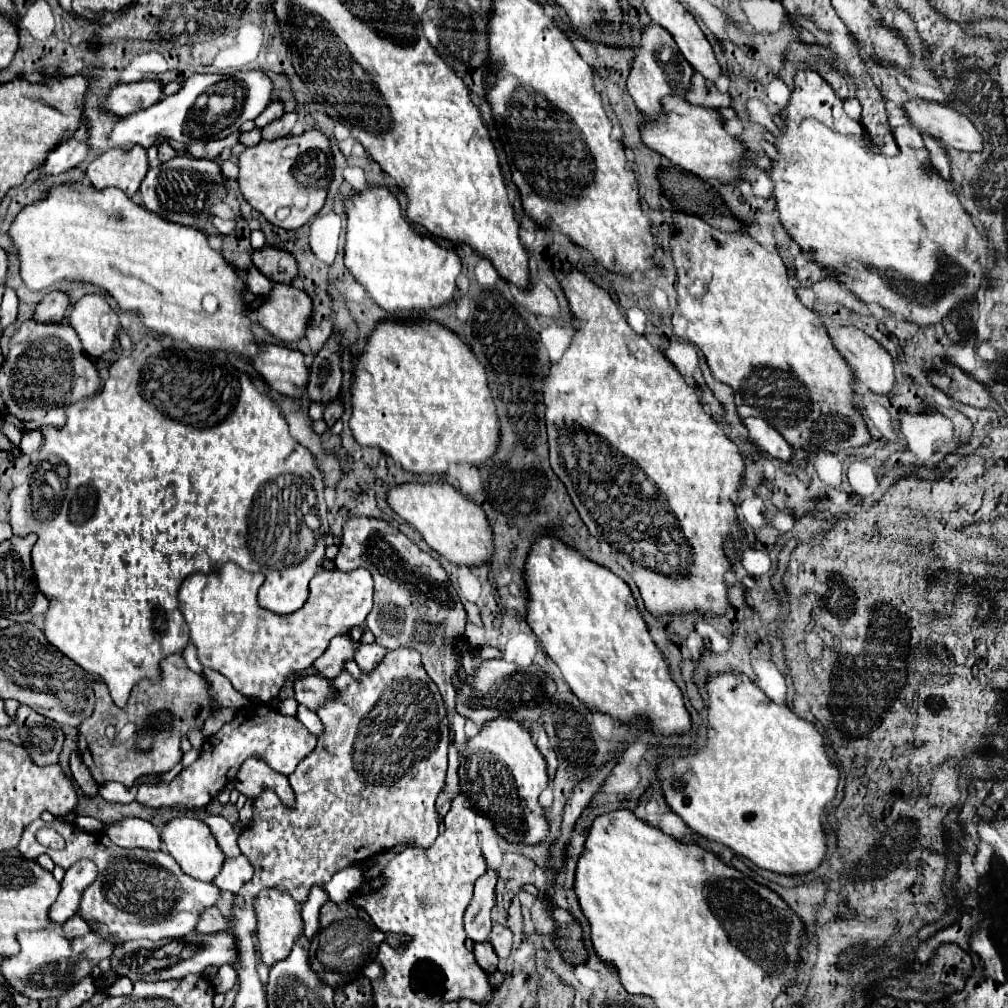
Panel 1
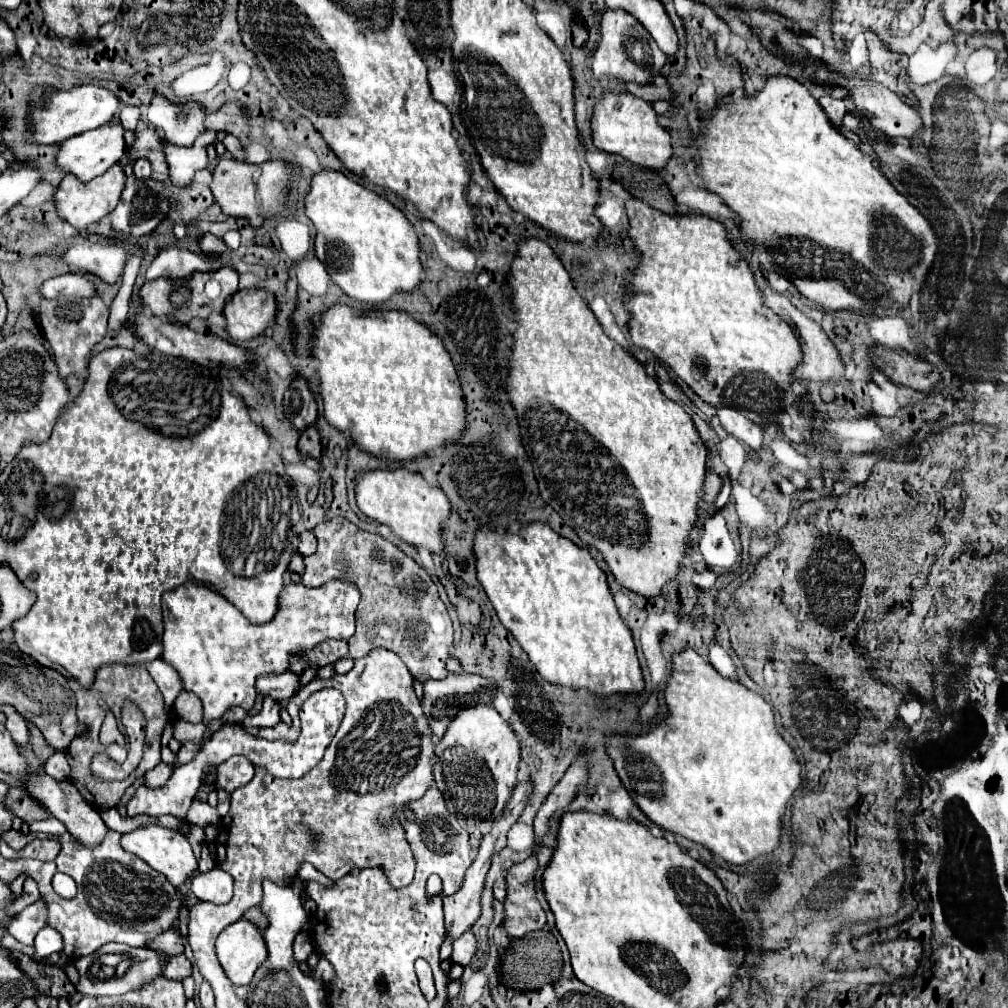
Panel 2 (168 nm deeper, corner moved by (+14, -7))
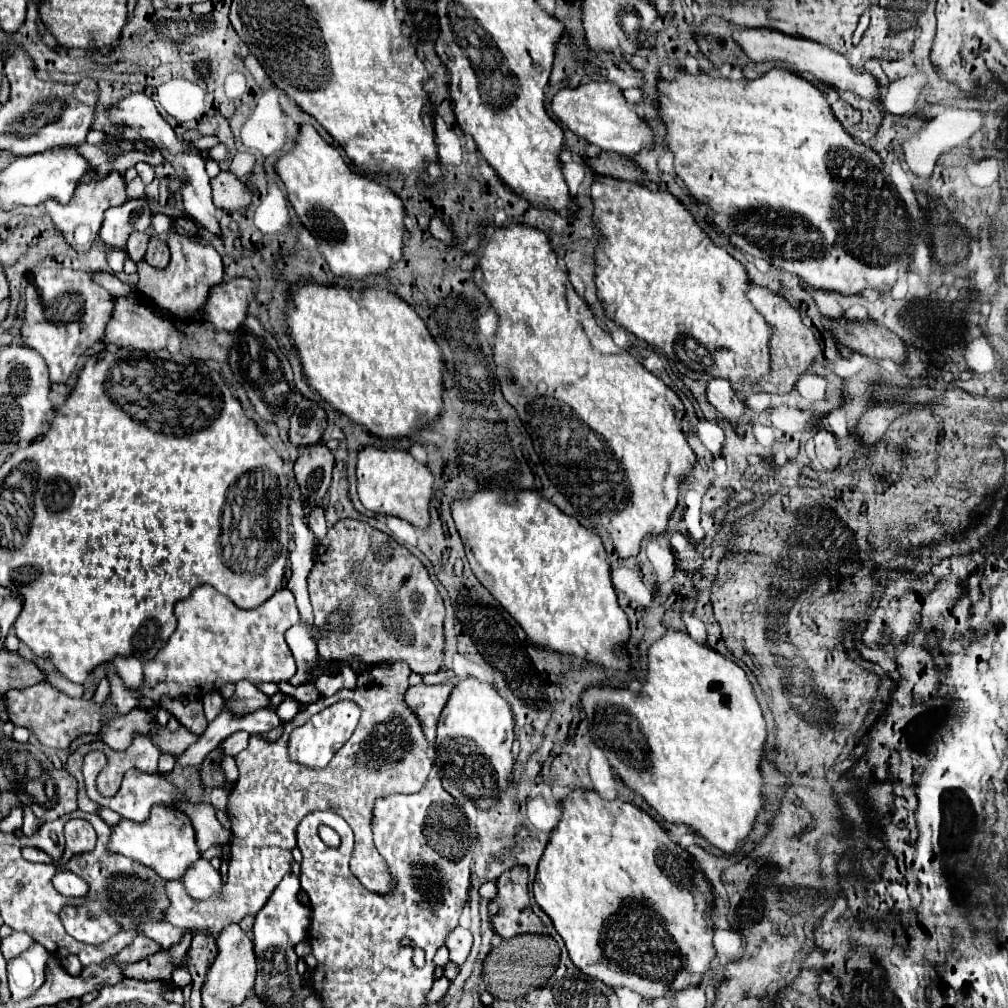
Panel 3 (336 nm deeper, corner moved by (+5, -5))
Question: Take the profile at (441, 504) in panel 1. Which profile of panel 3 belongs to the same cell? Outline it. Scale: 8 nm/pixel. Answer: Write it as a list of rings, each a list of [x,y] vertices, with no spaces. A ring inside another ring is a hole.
[[[372,446],[360,448],[356,476],[358,476],[358,496],[364,508],[376,514],[402,518],[420,530],[428,528],[430,500],[434,494],[434,476],[430,468],[416,462],[412,454],[400,450],[378,450]]]

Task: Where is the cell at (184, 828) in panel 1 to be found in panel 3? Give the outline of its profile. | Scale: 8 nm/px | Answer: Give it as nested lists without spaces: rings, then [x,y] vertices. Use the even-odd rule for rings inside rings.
[[[154,806],[150,810],[150,818],[142,824],[122,820],[112,832],[110,852],[118,852],[150,866],[164,880],[180,880],[188,872],[188,868],[200,860],[200,850],[196,846],[190,818],[174,806]]]

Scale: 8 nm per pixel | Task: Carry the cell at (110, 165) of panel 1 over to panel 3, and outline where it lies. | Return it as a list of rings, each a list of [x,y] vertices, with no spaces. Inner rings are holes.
[[[110,172],[104,178],[92,180],[92,182],[82,182],[76,192],[74,198],[68,204],[60,204],[56,200],[46,200],[46,210],[52,218],[52,222],[56,224],[56,228],[64,234],[66,242],[76,248],[78,252],[86,252],[90,250],[90,246],[94,244],[94,240],[98,238],[98,230],[102,226],[104,220],[104,212],[110,206],[120,206],[128,200],[126,196],[126,180],[120,172]]]

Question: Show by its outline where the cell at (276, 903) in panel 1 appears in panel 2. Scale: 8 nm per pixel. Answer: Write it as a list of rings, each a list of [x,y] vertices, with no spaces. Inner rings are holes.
[[[237,920],[219,934],[215,954],[229,982],[233,986],[247,986],[257,966],[265,960],[267,948],[261,930],[255,924]]]

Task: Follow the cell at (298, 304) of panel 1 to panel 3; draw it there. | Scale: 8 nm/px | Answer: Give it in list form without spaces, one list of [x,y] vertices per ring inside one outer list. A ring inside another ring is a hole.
[[[236,278],[218,284],[206,302],[206,318],[216,326],[216,330],[236,332],[246,322],[252,298],[254,282],[250,278]]]

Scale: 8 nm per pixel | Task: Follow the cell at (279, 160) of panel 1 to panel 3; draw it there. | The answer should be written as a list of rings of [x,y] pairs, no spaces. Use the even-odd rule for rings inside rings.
[[[222,170],[210,184],[214,204],[222,210],[246,210],[252,204],[254,190],[230,170]]]

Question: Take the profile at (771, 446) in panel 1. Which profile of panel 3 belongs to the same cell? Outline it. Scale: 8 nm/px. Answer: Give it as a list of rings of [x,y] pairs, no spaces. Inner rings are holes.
[[[714,378],[706,384],[706,394],[710,404],[730,422],[740,420],[746,412],[746,404],[736,396],[736,392],[732,390],[728,380],[722,378]]]

